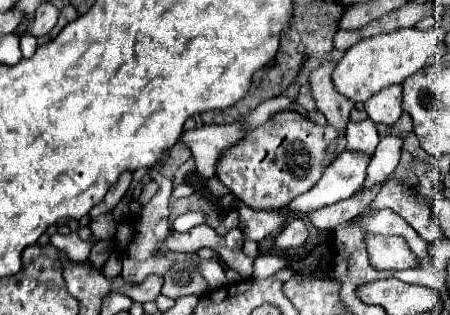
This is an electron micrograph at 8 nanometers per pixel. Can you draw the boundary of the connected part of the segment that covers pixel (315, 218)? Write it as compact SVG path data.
M375 184L365 190L359 190L357 194L353 194L347 200L341 200L337 204L331 204L327 208L317 208L317 212L309 212L309 220L315 228L332 232L333 228L341 222L347 222L355 216L359 216L361 212L365 212L369 208L369 204L375 200L377 190L381 190L383 184Z

